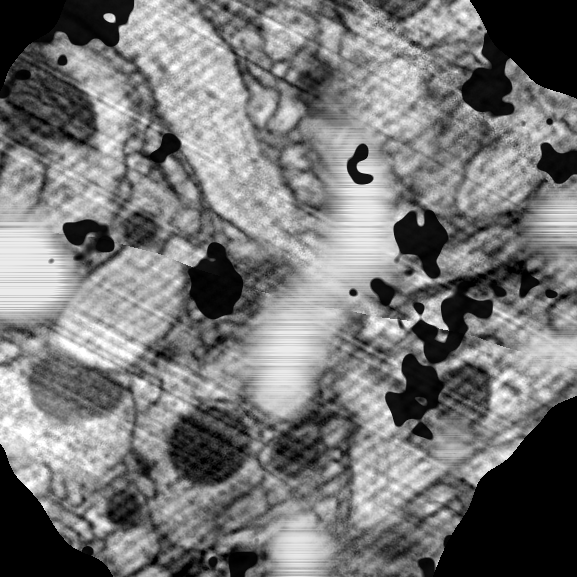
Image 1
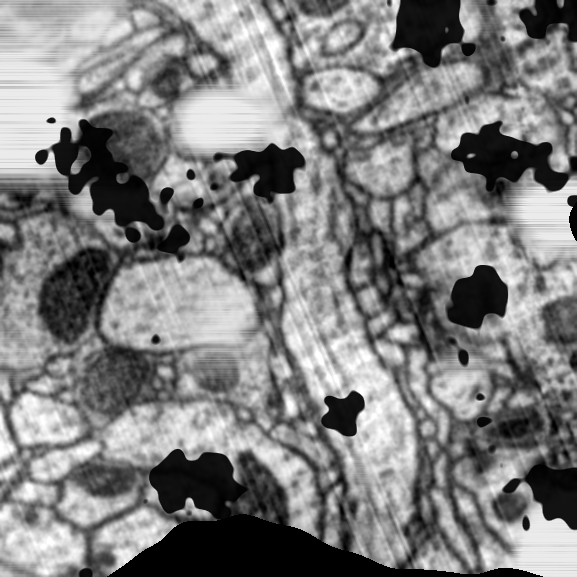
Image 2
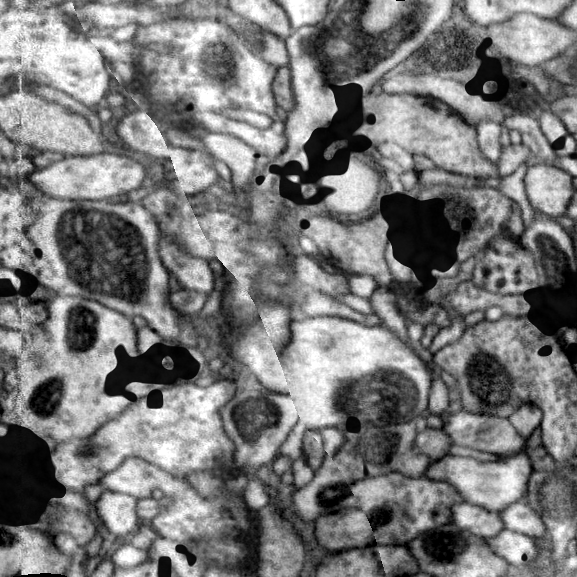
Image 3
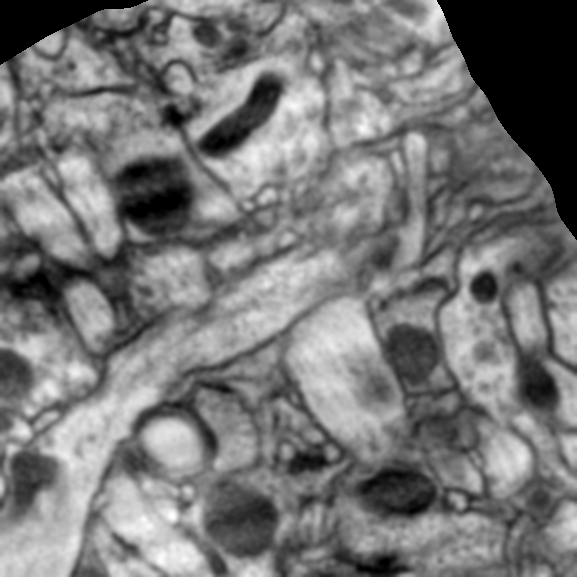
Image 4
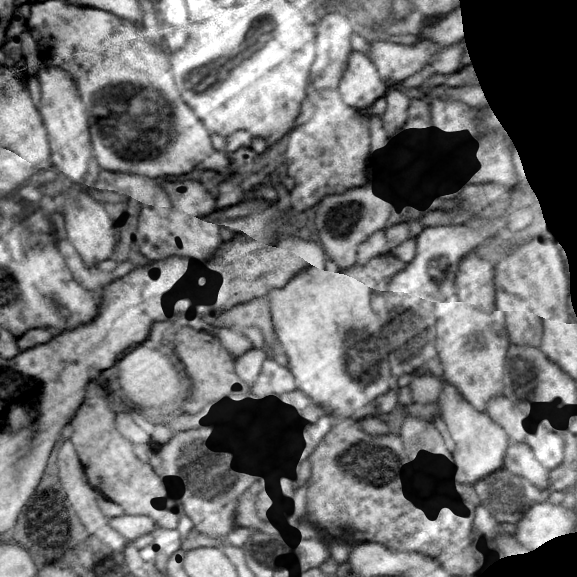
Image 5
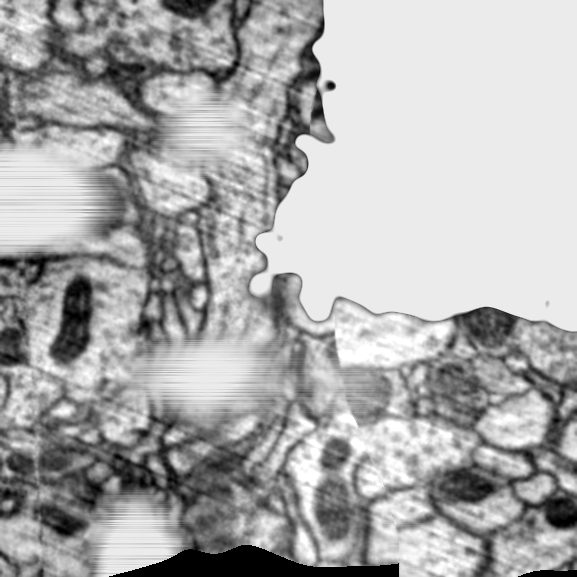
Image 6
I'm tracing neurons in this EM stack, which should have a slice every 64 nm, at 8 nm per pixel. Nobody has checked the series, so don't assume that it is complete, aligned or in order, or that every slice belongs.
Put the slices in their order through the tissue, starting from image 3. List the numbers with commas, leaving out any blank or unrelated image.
3, 5, 4, 6, 2, 1

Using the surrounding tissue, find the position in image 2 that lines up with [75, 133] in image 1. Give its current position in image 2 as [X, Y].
[252, 486]

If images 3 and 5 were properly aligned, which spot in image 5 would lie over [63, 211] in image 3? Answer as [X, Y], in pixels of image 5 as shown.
[89, 95]

